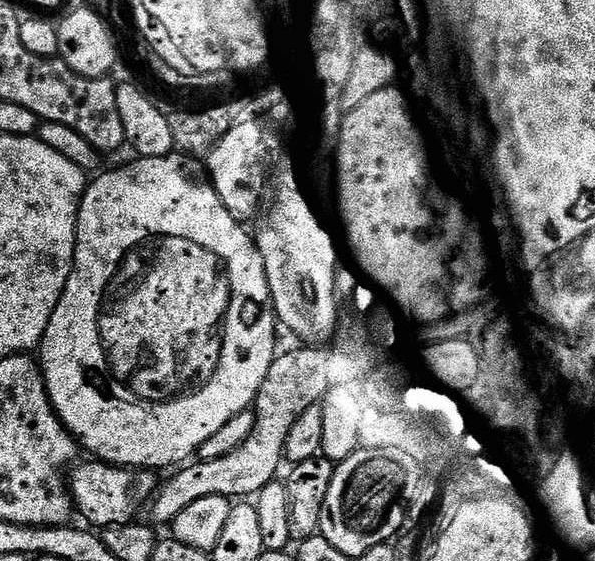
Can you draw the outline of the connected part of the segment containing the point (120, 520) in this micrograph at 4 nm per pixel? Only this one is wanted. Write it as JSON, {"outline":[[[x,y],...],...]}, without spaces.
{"outline":[[[100,461],[88,462],[78,462],[67,475],[67,486],[76,514],[82,515],[93,529],[134,522],[159,486],[159,479],[153,476],[156,474],[149,469],[122,469]]]}

